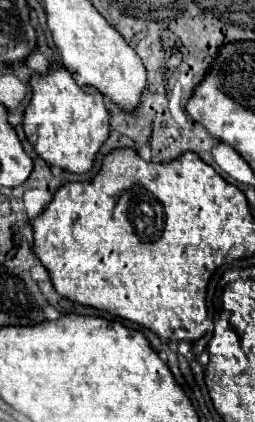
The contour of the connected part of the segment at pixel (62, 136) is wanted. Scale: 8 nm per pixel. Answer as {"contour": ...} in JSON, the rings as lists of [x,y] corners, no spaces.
{"contour":[[[66,68],[50,70],[48,76],[32,76],[32,100],[24,112],[24,132],[36,154],[50,166],[74,174],[86,174],[94,166],[94,158],[110,134],[110,114],[104,96],[94,88],[80,88]]]}

